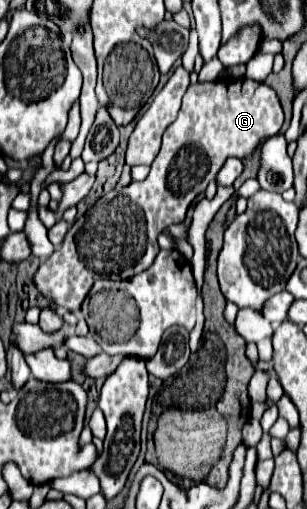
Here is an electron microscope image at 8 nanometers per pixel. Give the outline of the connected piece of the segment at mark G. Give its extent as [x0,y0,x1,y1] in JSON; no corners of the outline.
[34,78,284,312]

